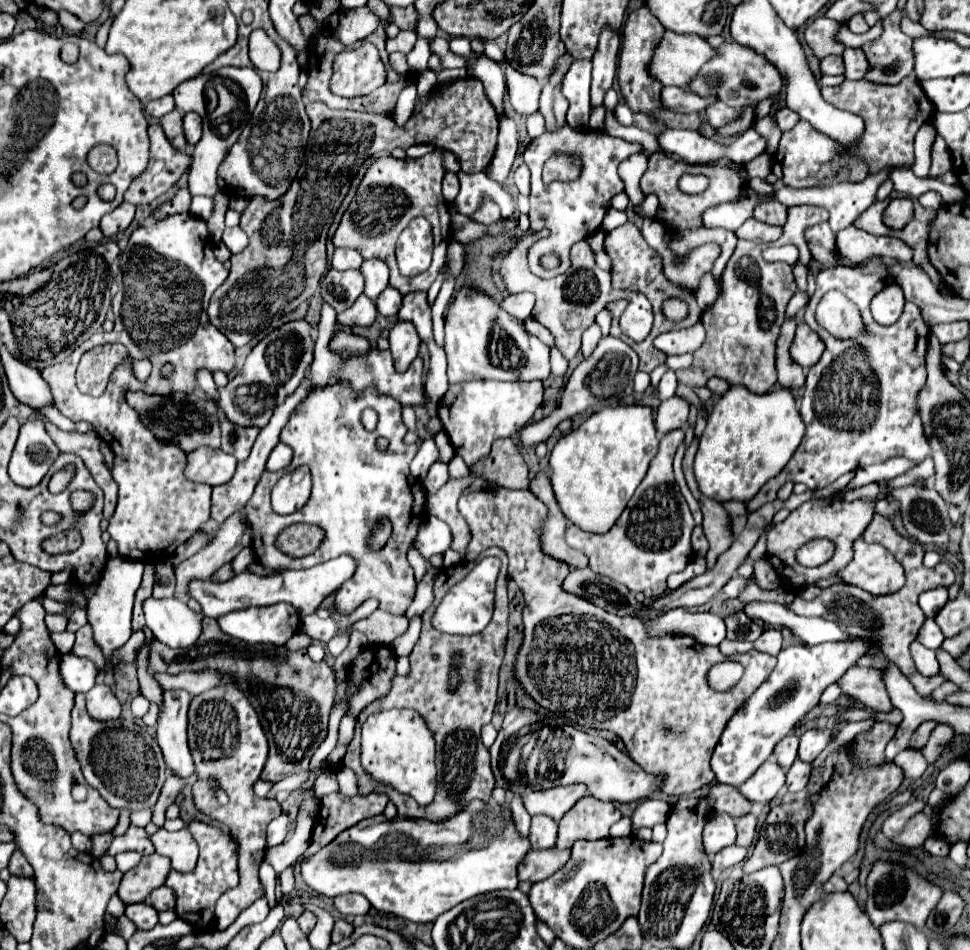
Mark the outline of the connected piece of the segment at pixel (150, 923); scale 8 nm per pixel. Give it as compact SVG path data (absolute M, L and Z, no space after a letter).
M137 902L129 904L125 908L125 914L129 920L135 922L139 930L151 930L157 924L157 910L149 902Z

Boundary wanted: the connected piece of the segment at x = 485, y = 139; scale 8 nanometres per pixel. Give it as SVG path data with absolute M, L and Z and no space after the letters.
M461 78L449 84L439 84L423 102L415 102L415 110L405 126L397 126L393 112L389 114L367 114L353 110L331 110L323 102L309 102L307 116L311 120L311 136L303 156L303 164L291 182L289 190L279 200L267 200L265 196L251 198L249 206L241 214L241 228L249 236L249 244L237 256L231 256L231 272L227 280L215 290L209 304L209 320L217 328L253 328L253 334L267 328L273 318L295 310L301 302L309 300L319 286L319 280L327 268L327 232L335 214L335 202L343 200L355 180L361 164L373 156L391 154L393 148L407 150L411 144L429 142L441 150L457 156L463 172L481 172L493 158L497 146L499 118L487 94L483 82L477 78Z

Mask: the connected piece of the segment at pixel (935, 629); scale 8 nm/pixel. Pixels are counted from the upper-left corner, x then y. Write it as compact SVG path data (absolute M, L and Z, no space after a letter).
M927 618L927 620L923 622L923 626L921 626L921 630L919 630L917 640L919 640L923 646L927 646L927 648L935 650L935 648L939 648L939 646L941 646L941 642L945 640L945 636L941 634L939 626L935 624L935 620Z

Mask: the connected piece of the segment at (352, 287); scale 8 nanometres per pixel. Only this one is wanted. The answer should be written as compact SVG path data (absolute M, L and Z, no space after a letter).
M331 268L321 280L321 296L339 314L339 312L347 310L359 298L359 294L363 294L363 284L365 284L365 280L359 270L339 272L339 270Z

